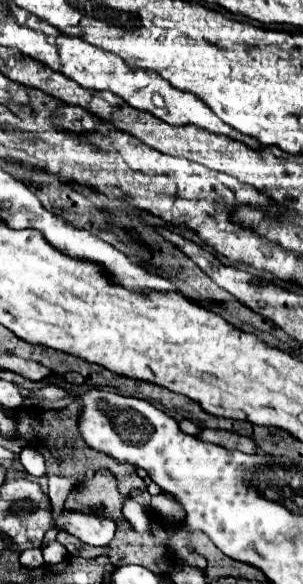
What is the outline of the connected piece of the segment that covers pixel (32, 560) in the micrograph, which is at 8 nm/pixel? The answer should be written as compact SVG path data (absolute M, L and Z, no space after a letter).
M34 548L34 550L24 550L20 554L20 564L26 568L38 568L44 566L44 558L42 558L42 550Z

